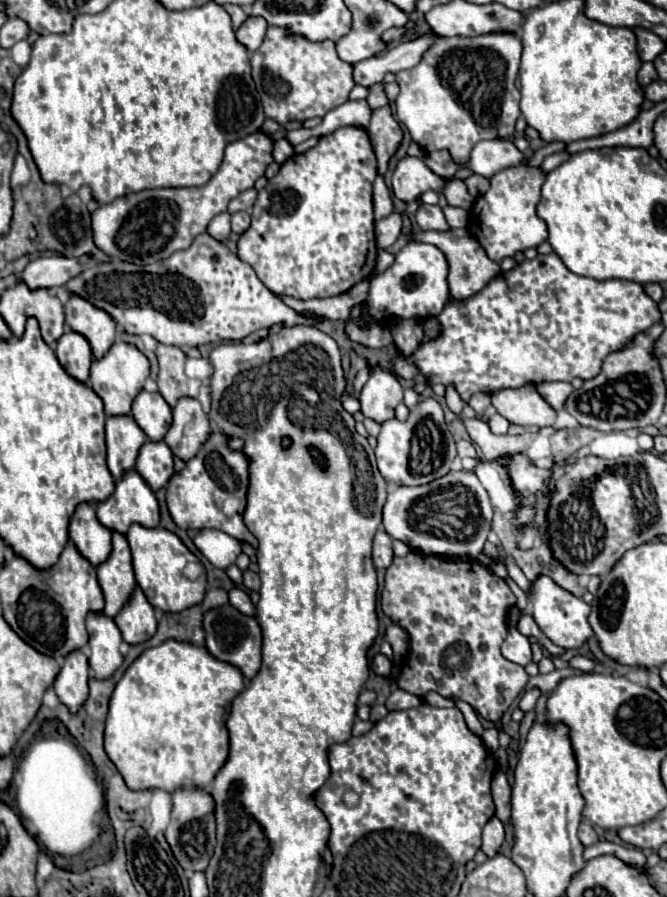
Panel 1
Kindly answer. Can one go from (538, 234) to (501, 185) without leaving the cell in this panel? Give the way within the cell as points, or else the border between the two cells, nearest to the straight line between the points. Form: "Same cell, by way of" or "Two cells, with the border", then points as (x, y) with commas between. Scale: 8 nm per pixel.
Same cell, by way of (532, 232)

